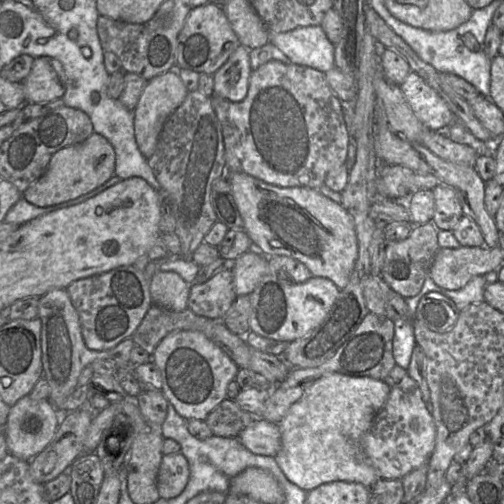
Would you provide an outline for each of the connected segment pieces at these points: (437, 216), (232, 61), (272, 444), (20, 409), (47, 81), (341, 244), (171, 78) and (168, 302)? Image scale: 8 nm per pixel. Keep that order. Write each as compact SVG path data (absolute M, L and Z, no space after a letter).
M439 183L432 191L435 202L432 223L438 230L452 231L464 215L457 193L442 183Z
M240 45L213 74L213 95L231 102L241 102L247 96L252 72L250 50Z
M257 418L236 437L249 451L257 455L273 456L281 448L279 423Z
M29 395L20 398L11 406L5 430L6 446L9 454L30 461L53 440L62 414L48 399L35 400Z
M37 57L29 75L21 83L25 103L50 102L64 95L66 74L59 60Z
M228 172L234 201L243 219L243 229L253 245L266 257L288 256L302 262L312 276L331 280L340 290L351 277L358 257L358 241L352 217L343 206L309 187L280 187L268 184L243 172Z
M166 71L147 81L133 111L135 140L146 159L153 155L165 121L183 103L187 94L188 89L175 71Z
M158 270L150 279L152 304L181 312L188 308L190 286L176 272Z

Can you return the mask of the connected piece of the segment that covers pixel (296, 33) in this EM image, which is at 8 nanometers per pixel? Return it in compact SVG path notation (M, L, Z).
M321 25L297 27L282 33L269 31L268 38L291 63L324 73L335 67L334 45Z

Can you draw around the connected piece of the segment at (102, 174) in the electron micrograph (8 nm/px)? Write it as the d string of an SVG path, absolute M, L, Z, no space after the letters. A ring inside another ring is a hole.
M93 132L80 144L64 147L55 152L41 177L22 193L29 203L45 208L74 200L98 188L114 175L115 151L102 135Z

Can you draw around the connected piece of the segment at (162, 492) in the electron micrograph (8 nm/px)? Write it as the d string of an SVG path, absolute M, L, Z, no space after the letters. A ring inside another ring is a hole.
M181 452L163 455L157 475L159 497L171 499L180 495L189 476L189 463Z

